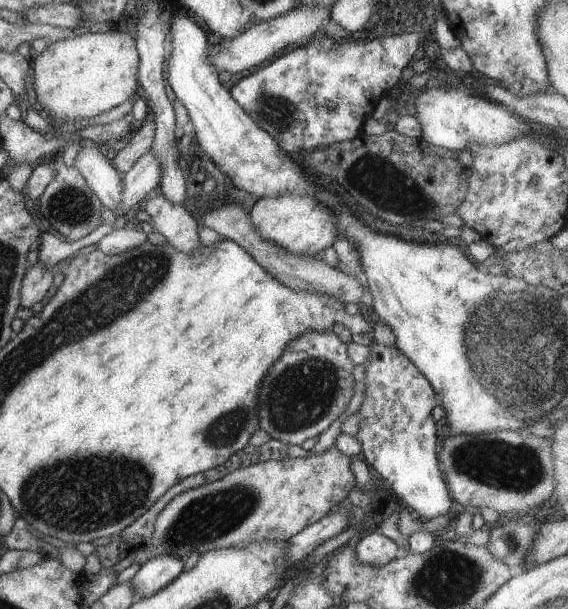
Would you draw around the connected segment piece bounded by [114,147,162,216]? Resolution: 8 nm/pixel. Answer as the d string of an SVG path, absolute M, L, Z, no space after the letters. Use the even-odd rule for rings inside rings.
M153 147L144 156L138 158L136 164L122 175L122 200L118 204L118 210L114 210L116 216L133 214L138 202L146 200L146 194L159 186L162 166L152 150L154 150Z

